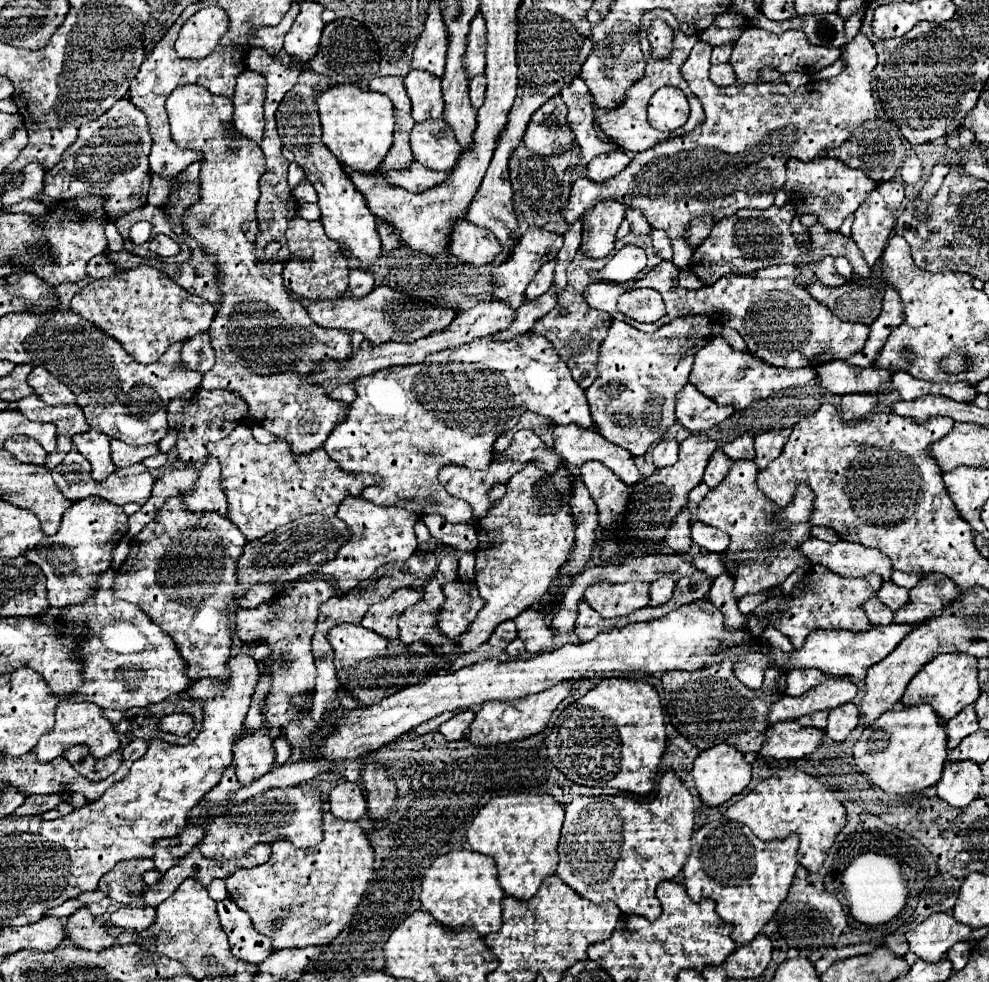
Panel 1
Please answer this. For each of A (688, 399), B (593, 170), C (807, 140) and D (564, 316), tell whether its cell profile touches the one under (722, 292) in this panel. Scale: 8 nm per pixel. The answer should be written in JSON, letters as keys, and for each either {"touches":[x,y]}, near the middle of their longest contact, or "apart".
{"A":"apart","B":"apart","C":{"touches":[676,265]},"D":{"touches":[593,307]}}

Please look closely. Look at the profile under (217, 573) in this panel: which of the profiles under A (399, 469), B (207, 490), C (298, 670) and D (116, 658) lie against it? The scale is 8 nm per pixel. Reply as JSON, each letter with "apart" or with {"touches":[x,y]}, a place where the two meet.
{"A":"apart","B":{"touches":[201,511]},"C":{"touches":[231,621]},"D":{"touches":[154,623]}}

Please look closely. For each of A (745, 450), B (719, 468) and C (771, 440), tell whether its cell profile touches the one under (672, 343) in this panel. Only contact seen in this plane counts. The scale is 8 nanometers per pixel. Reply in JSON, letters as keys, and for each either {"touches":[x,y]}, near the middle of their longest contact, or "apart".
{"A":"apart","B":"apart","C":"apart"}

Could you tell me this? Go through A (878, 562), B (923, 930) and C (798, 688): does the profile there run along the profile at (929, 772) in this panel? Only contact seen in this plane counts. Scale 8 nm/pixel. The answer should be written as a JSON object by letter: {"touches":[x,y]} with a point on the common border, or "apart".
{"A":"apart","B":"apart","C":"apart"}

